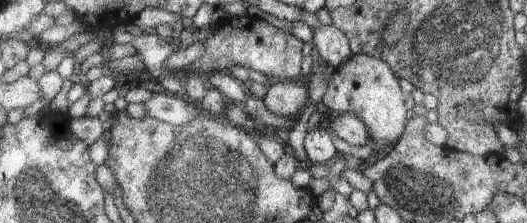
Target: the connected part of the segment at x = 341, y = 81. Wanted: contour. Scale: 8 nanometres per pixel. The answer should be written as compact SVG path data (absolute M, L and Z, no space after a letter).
M354 54L347 64L333 72L322 104L333 111L354 114L363 120L369 134L373 136L372 147L376 150L376 156L388 152L396 144L410 119L407 118L409 110L405 108L405 96L403 88L399 86L399 77L384 60L369 54Z

